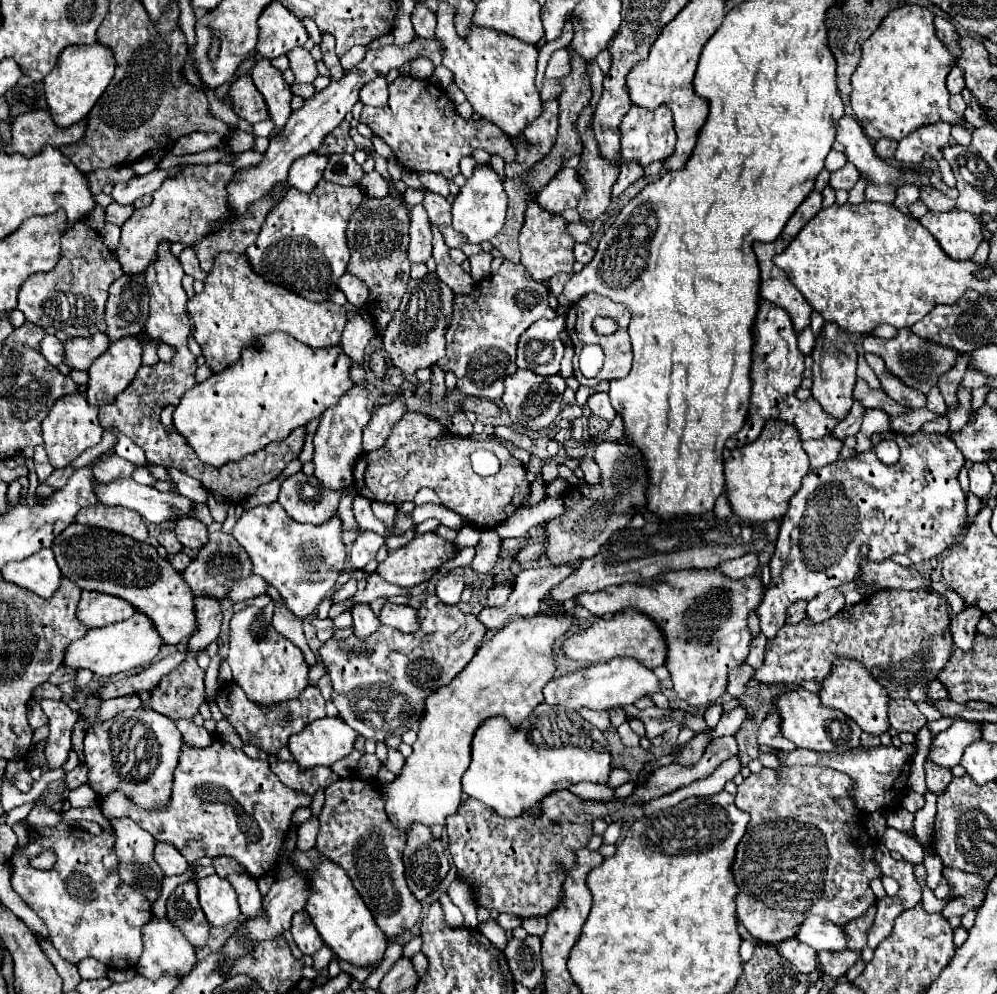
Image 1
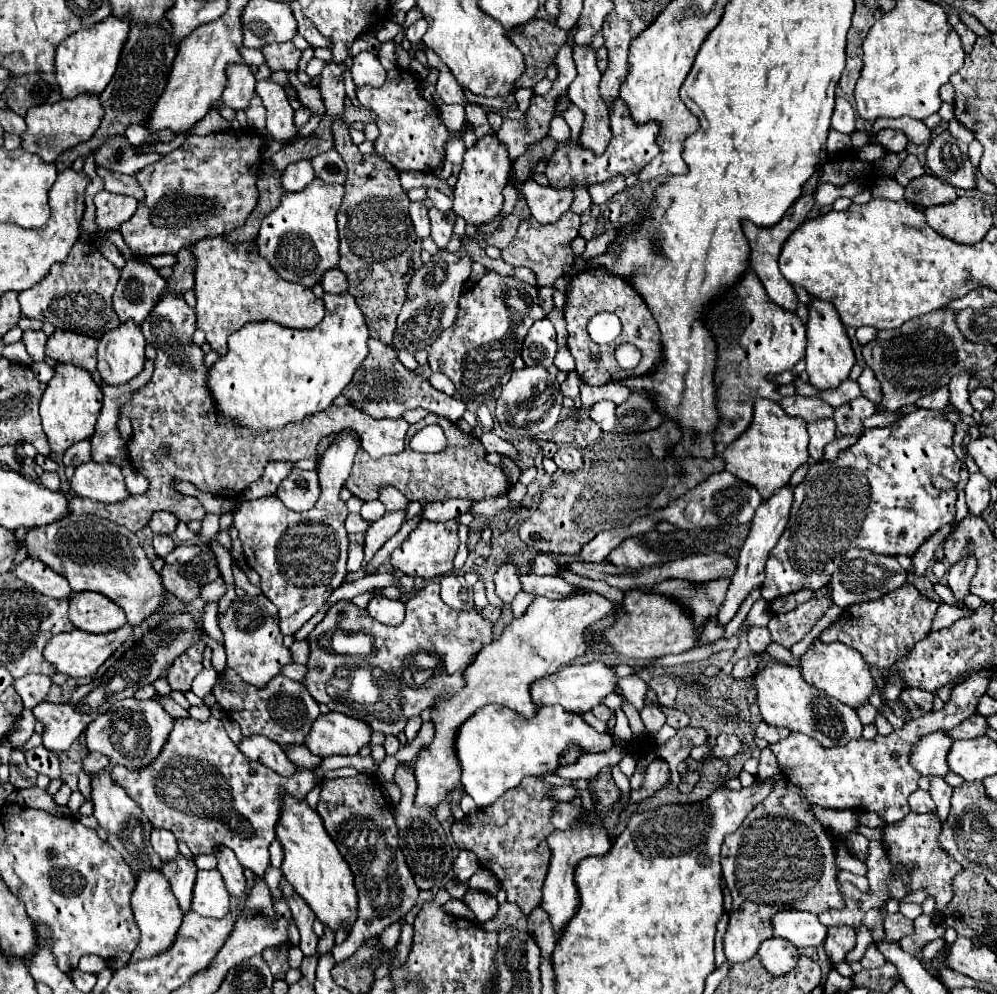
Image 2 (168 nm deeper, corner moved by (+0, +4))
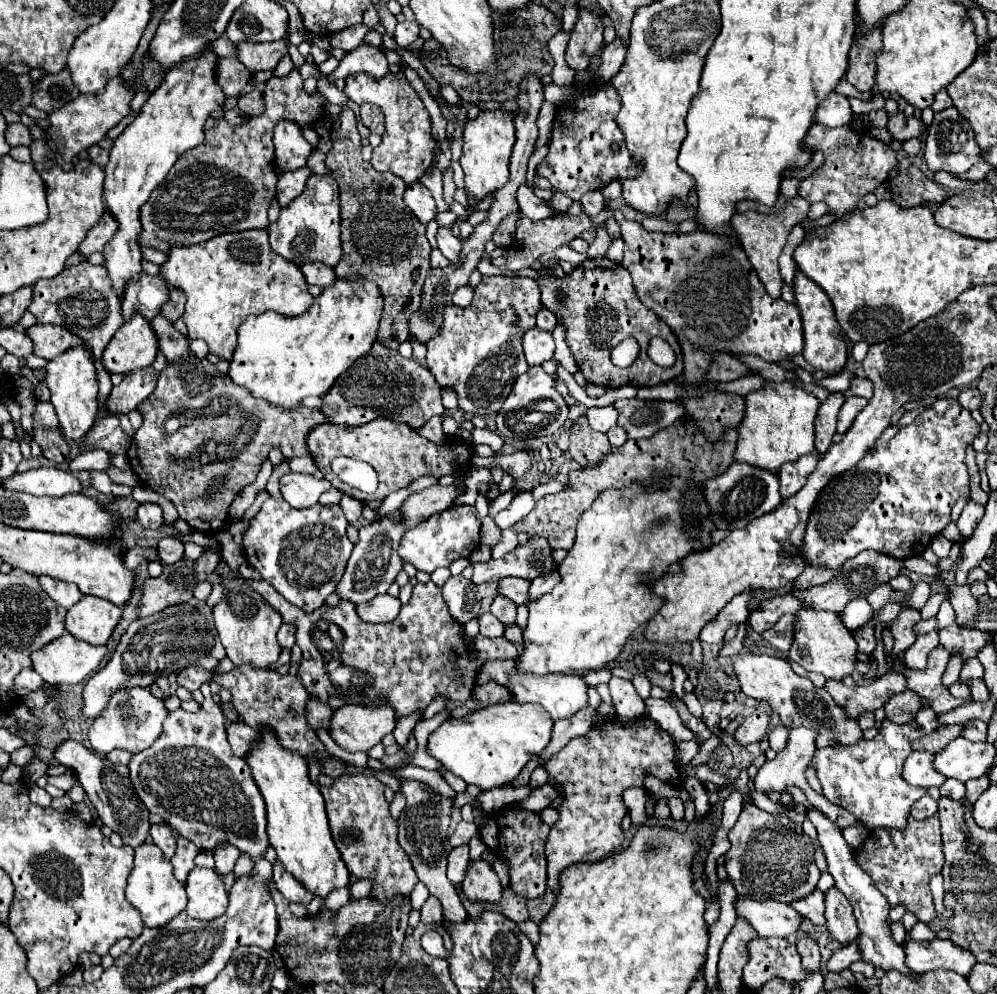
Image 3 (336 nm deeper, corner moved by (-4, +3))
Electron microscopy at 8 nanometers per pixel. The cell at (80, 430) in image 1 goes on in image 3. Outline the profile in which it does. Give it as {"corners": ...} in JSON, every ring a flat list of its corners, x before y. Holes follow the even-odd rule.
{"corners":[[86,346,70,348,46,364,46,384,52,392,52,404,60,420,60,428,68,440,80,440,96,422,98,416,98,378,94,358]]}

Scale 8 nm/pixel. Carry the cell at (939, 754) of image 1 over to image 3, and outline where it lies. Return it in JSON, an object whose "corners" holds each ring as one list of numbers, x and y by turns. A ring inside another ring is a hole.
{"corners":[[912,752,902,768,902,778,910,784,910,786,922,786,922,788,930,788,930,786,942,786,946,776,940,776,940,772,936,772,932,768,932,752]]}

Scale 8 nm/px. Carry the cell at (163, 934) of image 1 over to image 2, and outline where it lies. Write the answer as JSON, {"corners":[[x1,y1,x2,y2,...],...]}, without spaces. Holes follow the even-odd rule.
{"corners":[[144,871,140,873,138,881,136,881,136,889,132,893,132,909,134,909,134,917,136,923,142,931,142,939,136,947,136,951,132,953,130,961,140,961,140,959,148,959,152,955,160,955,164,951,170,951,176,943,176,935,180,931,182,925,182,917,184,913,180,911,176,897,170,891,170,885,166,881,166,877,158,871]]}

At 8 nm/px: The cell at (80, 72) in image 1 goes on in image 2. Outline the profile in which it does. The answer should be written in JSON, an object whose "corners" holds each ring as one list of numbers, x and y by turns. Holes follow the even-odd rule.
{"corners":[[108,17,86,31,72,33,68,39,64,39,64,43,60,43,56,49,56,81,62,99,74,99,82,93,98,95,104,91,116,71,124,39,128,37,128,23,128,19]]}

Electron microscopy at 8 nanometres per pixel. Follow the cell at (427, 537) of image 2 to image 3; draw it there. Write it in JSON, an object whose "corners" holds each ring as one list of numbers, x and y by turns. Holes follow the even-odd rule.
{"corners":[[468,504,454,506,452,510,444,510,432,518,424,520,424,524,410,528,404,534,398,552,404,562,410,562,418,570,432,574,440,566,450,566,458,558,468,558,480,542,480,526,482,526,482,522,480,522,474,506,468,506]]}

